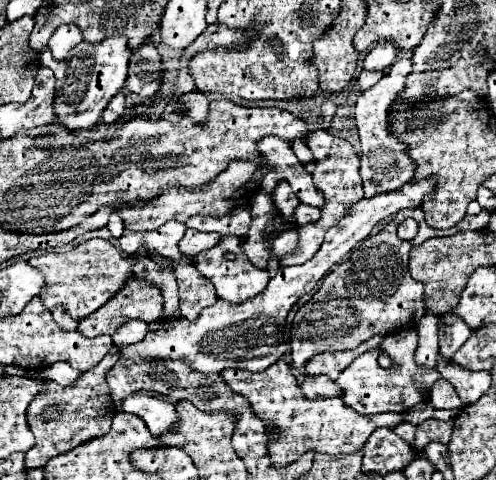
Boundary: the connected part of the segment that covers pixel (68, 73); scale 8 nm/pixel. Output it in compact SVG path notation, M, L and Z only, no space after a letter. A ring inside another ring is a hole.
M109 36L95 44L83 40L63 60L55 60L49 48L45 48L41 52L41 64L51 68L57 78L55 108L59 112L59 122L65 124L69 130L93 130L107 102L123 88L123 82L127 78L129 58L131 58L131 48L127 46L125 36ZM65 108L73 108L73 112L65 116Z

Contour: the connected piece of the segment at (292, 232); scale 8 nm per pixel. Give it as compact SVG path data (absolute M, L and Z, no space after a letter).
M287 228L277 236L277 258L281 258L281 254L287 254L289 250L293 250L293 242L297 242L297 228Z

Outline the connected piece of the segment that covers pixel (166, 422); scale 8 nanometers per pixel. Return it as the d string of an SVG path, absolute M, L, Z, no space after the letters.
M131 394L123 400L121 408L123 412L139 416L153 436L163 436L165 432L173 430L179 422L179 416L171 402L149 394Z

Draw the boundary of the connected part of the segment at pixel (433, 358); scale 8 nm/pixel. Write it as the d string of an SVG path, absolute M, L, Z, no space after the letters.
M425 314L417 324L418 347L417 362L433 366L437 364L437 334L439 334L439 318L433 314Z

